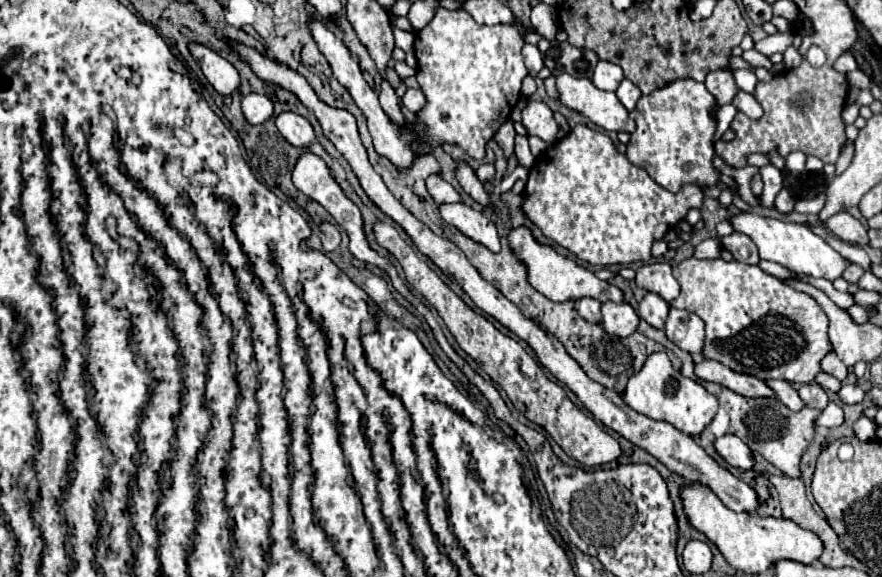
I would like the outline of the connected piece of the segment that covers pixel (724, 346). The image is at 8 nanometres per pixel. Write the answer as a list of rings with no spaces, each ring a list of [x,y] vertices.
[[[687,258],[673,268],[673,276],[681,286],[679,298],[671,302],[673,308],[683,308],[695,312],[705,322],[705,350],[703,356],[729,366],[735,372],[751,374],[761,380],[779,378],[797,384],[809,384],[819,372],[819,362],[827,352],[831,352],[831,342],[827,338],[827,316],[819,304],[797,290],[785,286],[779,278],[765,274],[759,266],[749,266],[745,262],[725,262],[725,260],[697,260]]]

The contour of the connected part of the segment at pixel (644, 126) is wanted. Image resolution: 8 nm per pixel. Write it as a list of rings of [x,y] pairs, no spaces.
[[[691,78],[671,82],[655,94],[643,96],[639,106],[631,112],[637,130],[627,144],[627,158],[649,172],[649,176],[669,192],[679,192],[683,184],[711,186],[719,180],[719,170],[713,166],[713,134],[715,122],[709,116],[715,106],[713,94],[705,84]]]

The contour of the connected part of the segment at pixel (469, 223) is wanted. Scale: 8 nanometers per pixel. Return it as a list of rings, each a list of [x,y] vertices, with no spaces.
[[[459,202],[459,204],[443,204],[443,206],[439,206],[439,210],[441,210],[443,220],[449,226],[455,226],[459,232],[463,232],[471,240],[487,246],[491,252],[501,250],[501,240],[499,240],[497,228],[489,220],[487,214],[473,210],[463,202]]]

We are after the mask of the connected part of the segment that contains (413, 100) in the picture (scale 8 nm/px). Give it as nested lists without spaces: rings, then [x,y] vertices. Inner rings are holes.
[[[407,88],[405,96],[401,98],[401,104],[403,104],[407,110],[411,110],[411,112],[419,112],[419,110],[423,108],[423,102],[425,102],[423,92],[421,92],[421,90],[413,90],[413,88]]]

